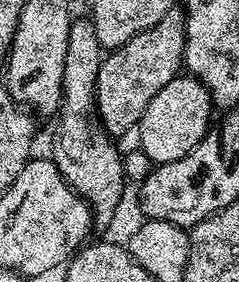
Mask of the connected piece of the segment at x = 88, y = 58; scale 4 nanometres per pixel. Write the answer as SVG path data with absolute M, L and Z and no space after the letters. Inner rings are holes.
M74 17L71 28L67 32L67 56L63 60L63 84L61 85L61 108L56 115L57 135L53 138L53 151L51 157L63 180L75 191L79 197L85 199L96 225L109 226L113 222L113 217L117 214L117 209L121 206L121 197L125 194L127 179L123 172L121 163L123 154L112 137L106 134L105 127L101 125L101 119L97 117L97 77L101 67L103 51L99 44L99 36L95 36L95 24L88 17Z

